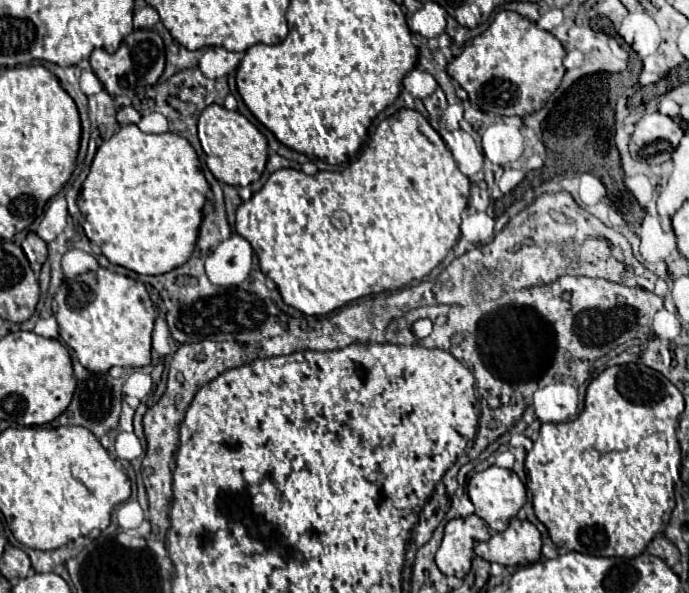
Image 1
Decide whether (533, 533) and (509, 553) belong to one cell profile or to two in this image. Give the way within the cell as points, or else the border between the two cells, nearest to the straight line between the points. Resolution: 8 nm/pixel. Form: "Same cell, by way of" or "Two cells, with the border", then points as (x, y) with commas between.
Same cell, by way of (520, 540)

